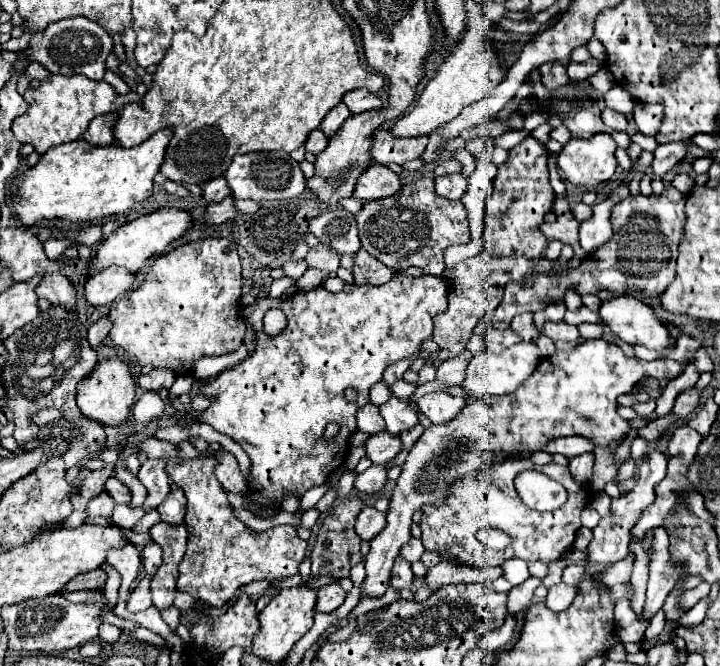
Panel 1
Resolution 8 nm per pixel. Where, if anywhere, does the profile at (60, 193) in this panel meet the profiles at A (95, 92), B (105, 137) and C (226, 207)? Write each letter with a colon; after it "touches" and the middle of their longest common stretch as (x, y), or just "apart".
A: touches (61, 144)
B: touches (95, 145)
C: apart

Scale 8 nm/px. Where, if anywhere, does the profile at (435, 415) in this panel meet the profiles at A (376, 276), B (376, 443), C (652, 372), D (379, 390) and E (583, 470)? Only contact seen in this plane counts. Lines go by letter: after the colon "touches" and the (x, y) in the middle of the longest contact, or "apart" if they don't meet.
A: apart
B: apart
C: touches (453, 418)
D: apart
E: apart

